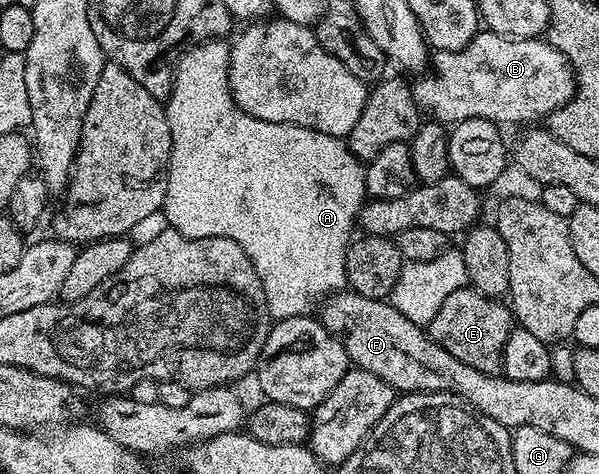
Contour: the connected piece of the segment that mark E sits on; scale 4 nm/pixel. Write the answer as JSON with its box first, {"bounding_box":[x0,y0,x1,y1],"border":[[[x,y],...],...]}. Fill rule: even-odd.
{"bounding_box":[428,288,512,374],"border":[[[463,288],[452,292],[452,296],[448,296],[448,300],[444,300],[444,304],[440,304],[440,312],[436,312],[436,316],[432,316],[428,333],[430,339],[436,344],[440,344],[448,352],[452,352],[452,356],[456,356],[456,360],[464,360],[464,364],[485,374],[498,374],[502,369],[504,344],[508,340],[511,329],[512,311],[505,301],[484,296],[479,290],[473,288]]]}

